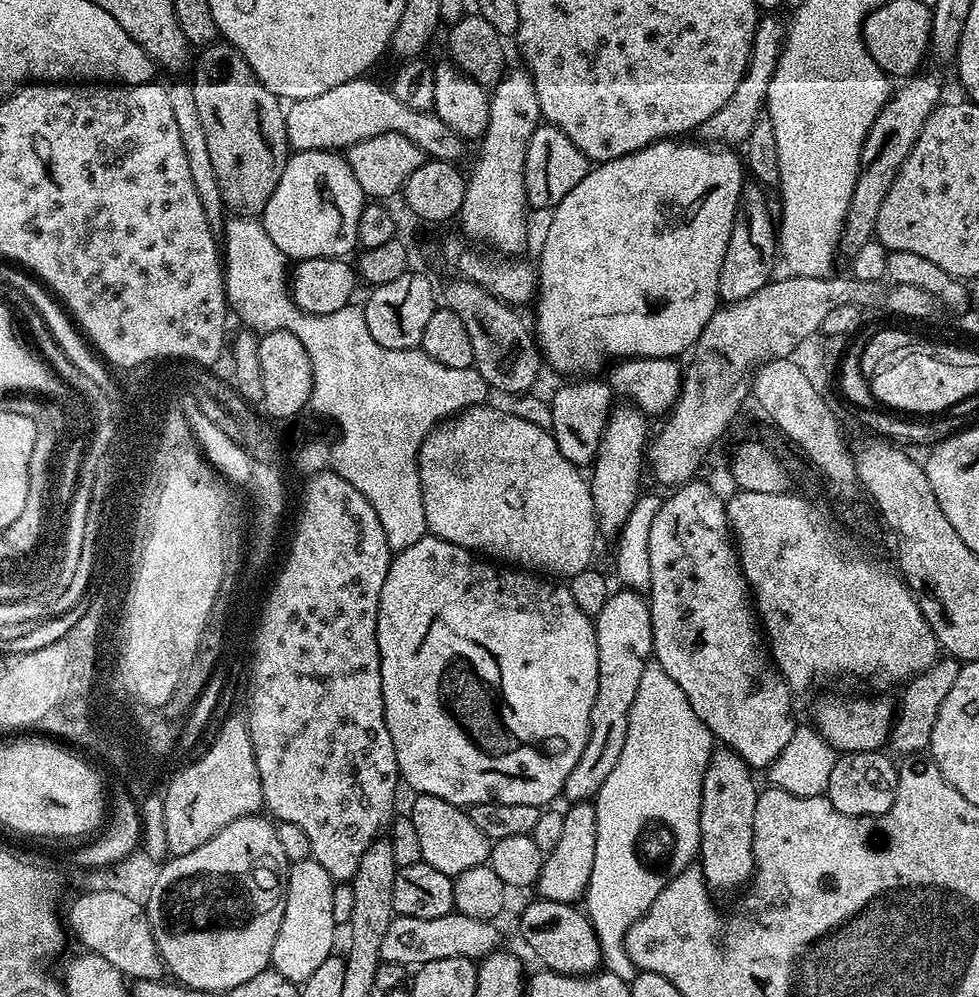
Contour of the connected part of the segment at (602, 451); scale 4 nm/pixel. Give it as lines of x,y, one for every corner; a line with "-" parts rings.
624,402
613,407
608,415
606,430
602,434
602,442
598,442
596,458
590,465
590,487
594,514
596,515
596,530
601,537
612,536
623,529
624,523
630,518
630,510
642,495
640,489
640,471
646,468
646,449
650,444
648,436
649,417
639,408

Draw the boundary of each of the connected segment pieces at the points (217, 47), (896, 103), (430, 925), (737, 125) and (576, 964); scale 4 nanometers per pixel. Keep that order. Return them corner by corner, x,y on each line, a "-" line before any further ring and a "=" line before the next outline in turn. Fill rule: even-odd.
217,42
208,45
199,53
196,69
192,72
190,83
194,90
194,103
198,105
198,118
202,118
202,131
206,133
206,146
210,150
210,158
214,165
214,174
218,174
218,190
222,190
222,202
232,216
256,218
261,215
270,202
270,194
274,194
274,186
278,186
278,178
282,178
282,170
286,170
286,162
290,155
286,138
286,108
280,97
275,96
250,70
250,62
242,58
242,54
234,45
=
923,72
907,77
901,83
904,85
901,88
899,85
893,91
886,102
886,106
878,114
878,118
874,118
874,126
870,126
870,134
862,146
862,154
860,155
860,173
854,182
854,194
850,194
850,206
846,210
844,228
840,232
839,251
843,255
845,252
845,257
850,258
860,247
866,246
868,240
873,239
876,223
878,222
878,210
882,208
882,198
886,198
886,190
890,190
890,186
896,177
896,172
910,154
914,142
918,142
918,134
922,134
922,126
926,126
926,118
930,118
930,114
937,104
941,103
942,96
940,96
940,91
943,90
944,84
940,81
939,74
936,72
=
455,910
450,914
442,914
442,918
396,916
390,922
390,930
386,930
386,938
382,938
380,958
385,964
405,966
419,966
426,962
434,962
437,958
459,956
479,962
501,947
500,932
495,928
496,926
491,920
466,918
=
764,14
759,17
750,50
750,62
746,66
746,74
742,78
742,82
738,82
732,100
726,102
726,106
722,106
722,110
718,110
712,113
710,118
706,118
706,122
702,122
698,136
703,143
709,146
740,146
750,138
750,130
754,128
754,122
757,121
768,103
770,80
774,78
774,70
778,66
782,33
786,28
785,21
783,19
780,21
778,17
779,15
776,14
=
535,898
520,912
520,936
528,943
528,948
541,960
543,967
550,972
567,976
587,976
601,967
600,943
596,937
594,926
588,920
588,913
576,904
554,902
543,898

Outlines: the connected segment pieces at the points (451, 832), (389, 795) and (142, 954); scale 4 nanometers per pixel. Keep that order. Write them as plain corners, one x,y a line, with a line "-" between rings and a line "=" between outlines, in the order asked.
417,795
415,799
410,817
418,833
423,863
455,878
462,874
462,870
470,870
487,861
490,841
486,834
482,834
482,830
478,830
478,826
474,826
474,822
470,822
467,811
461,805
433,796
=
316,470
316,471
313,471
313,472
312,472
312,473
311,473
311,475
312,475
312,477
310,477
310,478
309,478
309,480
308,480
308,481
306,481
306,482
305,482
305,484
304,484
304,497
302,497
302,498
301,498
301,500
300,500
300,508
298,508
298,515
300,515
300,517
301,517
301,525
300,525
300,536
297,536
297,539
296,539
296,545
295,545
295,551
294,551
294,552
292,552
292,559
291,559
291,560
290,560
290,561
289,561
289,562
288,562
288,568
286,568
286,569
285,569
285,571
284,571
284,576
282,576
282,577
281,577
281,579
280,579
280,586
279,586
279,587
278,587
278,589
277,589
277,590
276,590
276,593
275,593
275,596
272,596
272,603
270,603
270,605
267,605
267,607
266,607
266,614
262,614
262,615
260,615
260,616
258,616
258,623
257,623
257,624
256,624
256,625
255,625
255,628
254,628
254,634
255,634
255,630
256,630
256,649
254,649
254,650
253,650
253,652
252,652
252,656
253,656
253,658
254,658
254,659
256,659
256,661
254,661
254,662
253,662
253,664
252,664
252,672
253,672
253,676
252,676
252,697
250,697
250,698
249,698
249,700
248,700
248,704
249,704
249,706
250,706
250,707
252,707
252,709
250,709
250,710
249,710
249,712
246,712
246,719
247,719
247,722
248,722
248,729
249,729
249,730
250,730
250,742
251,742
251,743
252,743
252,745
253,745
253,746
254,746
254,760
255,760
255,761
256,761
256,762
258,762
258,778
259,778
259,779
260,779
260,781
261,781
261,782
262,782
262,796
263,796
263,798
264,798
264,808
265,808
265,809
266,809
266,812
267,812
267,815
268,815
268,816
269,816
269,817
272,817
272,818
275,818
275,819
276,819
276,820
277,820
277,821
279,821
279,823
281,823
281,824
285,824
285,823
286,823
286,822
294,822
294,826
299,826
299,828
301,828
301,829
302,829
302,831
303,831
303,832
305,832
305,833
306,833
306,838
310,838
310,850
311,850
311,851
312,851
312,854
311,854
311,859
313,859
313,860
317,860
317,862
319,862
319,864
320,864
320,865
321,865
321,866
322,866
322,870
326,870
326,874
330,874
330,875
331,875
331,876
332,876
332,879
333,879
333,881
336,881
336,882
351,882
351,880
352,880
352,879
353,879
353,878
354,878
354,874
355,874
355,873
356,873
356,871
357,871
357,870
358,870
358,862
362,862
362,854
366,854
366,850
367,850
367,849
368,849
368,847
369,847
369,846
371,846
371,844
372,844
372,843
374,843
374,842
375,842
375,841
376,841
376,840
377,840
377,838
378,838
378,837
379,837
379,836
380,836
380,835
381,835
381,833
383,833
383,832
380,832
380,831
382,831
382,830
383,830
383,828
384,828
384,831
385,831
385,829
387,829
387,828
388,828
388,827
389,827
389,825
391,825
391,824
392,824
392,822
393,822
393,820
394,820
394,817
395,817
395,816
396,816
396,815
397,815
397,812
398,812
398,811
396,811
396,787
398,787
398,786
399,786
399,787
401,787
401,784
402,784
402,781
401,781
401,779
400,779
400,771
399,771
399,770
398,770
398,762
397,762
397,761
396,761
396,755
395,755
395,754
394,754
394,742
393,742
393,741
392,741
392,739
391,739
391,738
390,738
390,730
389,730
389,729
388,729
388,727
387,727
387,726
386,726
386,714
385,714
385,713
384,713
384,703
383,703
383,702
382,702
382,674
381,674
381,673
380,673
380,655
379,655
379,654
378,654
378,642
377,642
377,641
376,641
376,627
377,627
377,626
378,626
378,602
379,602
379,601
380,601
380,595
381,595
381,594
382,594
382,582
386,582
386,570
387,570
387,569
388,569
388,567
389,567
389,566
390,566
390,562
391,562
391,561
392,561
392,558
393,558
393,555
394,555
394,553
393,553
393,551
392,551
392,549
391,549
391,548
389,548
389,547
388,547
388,543
387,543
387,542
386,542
386,530
382,530
382,522
378,522
378,514
374,514
374,506
370,506
370,502
366,502
366,498
365,498
365,497
364,497
364,496
363,496
363,494
361,494
361,492
359,492
359,491
358,491
358,490
354,490
354,486
350,486
350,482
346,482
346,478
342,478
342,477
341,477
341,476
340,476
340,475
339,475
339,474
338,474
338,473
337,473
337,472
335,472
335,470
=
108,889
101,892
84,890
69,906
66,924
71,935
73,932
87,951
106,958
106,962
110,962
110,966
114,966
129,981
159,980
165,975
164,959
152,937
145,905

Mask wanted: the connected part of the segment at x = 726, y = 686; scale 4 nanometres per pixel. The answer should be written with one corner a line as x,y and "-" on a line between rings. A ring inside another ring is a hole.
689,482
679,485
673,491
676,493
669,500
665,499
661,503
658,514
650,526
650,534
646,538
648,553
650,554
650,607
652,609
652,651
654,660
655,663
662,666
662,670
666,670
666,674
670,674
670,678
674,678
674,682
678,682
678,686
682,686
682,694
686,694
686,698
690,698
690,706
694,706
694,714
698,714
700,721
711,730
713,737
723,747
739,754
748,763
749,768
768,770
771,769
772,764
782,754
786,742
790,742
790,734
794,727
794,721
792,721
794,693
787,682
781,678
779,670
774,667
770,659
770,652
766,647
761,625
758,623
758,613
750,595
748,579
745,578
744,572
740,569
740,558
736,555
736,546
728,527
728,509
725,501
722,496
720,500
719,494
710,485
696,483

